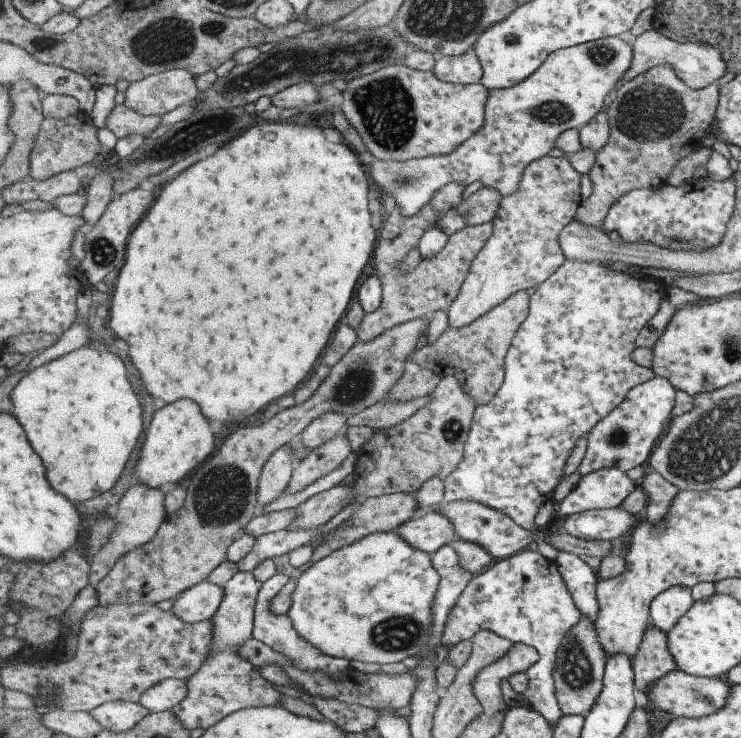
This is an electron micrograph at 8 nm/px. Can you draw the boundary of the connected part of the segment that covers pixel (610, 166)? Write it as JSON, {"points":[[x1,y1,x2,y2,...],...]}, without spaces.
{"points":[[667,64,655,66,652,70,636,76,617,88,607,98,605,108,608,123,611,127,610,139,596,158,596,165,591,169,589,178,593,191,588,199,583,201,576,219,586,225,601,229,612,206,635,189,659,189,669,186,669,178,673,178,673,170,689,158,689,154,697,154,701,146,705,146,705,138,709,138,710,122,716,114,719,104,719,89,716,83,704,89,693,89,685,86,684,81]]}

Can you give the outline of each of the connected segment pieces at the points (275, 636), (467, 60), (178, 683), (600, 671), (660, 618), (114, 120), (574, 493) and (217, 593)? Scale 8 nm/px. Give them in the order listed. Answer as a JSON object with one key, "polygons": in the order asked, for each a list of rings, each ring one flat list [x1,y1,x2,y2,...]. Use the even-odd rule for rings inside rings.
{"polygons":[[[275,574,270,579,267,579,261,587,260,593,257,595,256,608,254,614,254,638,261,642,267,643,275,650,281,651,286,654,294,665,299,666,304,671,320,670,341,678,340,674,345,673,350,668,350,660,342,659,341,657,332,657,326,655,320,648,312,645,307,639,304,639,301,634,298,633,297,628,293,624,293,621,289,616,276,615,275,611,269,607,269,603,284,589,285,585,291,577,287,577,283,574]],[[475,50,462,55,441,57,434,71,440,79,460,85,481,83,484,77,482,60]],[[167,679,147,689,140,703,151,713,162,713,180,705,187,693,188,686,183,679]],[[581,620,579,626,575,626,575,630,571,630,569,636,565,636,565,646,561,646,561,654,557,656,554,668,557,700,565,715,589,714,604,687,606,660,606,652,600,645,598,632,592,621]],[[670,586,652,602,651,624,667,632,691,608,692,601,692,591,689,587]],[[122,103,114,105,113,110,106,119,105,128,111,129,118,139,132,134,143,135,157,128,160,117,157,115,146,117]],[[618,468,599,469,581,477,566,498,556,505,555,515,550,523,551,531,560,527,566,516,595,509,616,509,636,488,637,486,631,482,631,478,625,474,625,471]],[[205,581,184,590,171,608,186,623,195,624,211,621,220,608,225,596,225,589]]]}

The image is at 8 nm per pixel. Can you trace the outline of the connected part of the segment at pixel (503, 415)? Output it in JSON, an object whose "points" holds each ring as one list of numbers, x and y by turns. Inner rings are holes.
{"points":[[566,261,531,296,528,320,521,325,509,349,506,377,489,404,476,408,465,458,447,479,446,501,475,501,509,515,517,524,533,531,537,551,555,561,559,551,540,538,535,518,545,500,564,475,565,465,579,442,588,436,636,388,650,381,655,370,641,366,634,358,636,340,660,312,666,288,609,269,606,261]]}

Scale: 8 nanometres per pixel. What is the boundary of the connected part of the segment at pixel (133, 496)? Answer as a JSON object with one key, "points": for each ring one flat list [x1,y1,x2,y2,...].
{"points":[[133,482,125,495,121,498,114,509,116,520,116,530,110,541,92,558,92,569,90,574,90,584,94,587,100,583,112,570,116,562,127,552,140,546,146,545,157,533,159,527,167,518,166,509,167,487,152,487,151,485]]}

